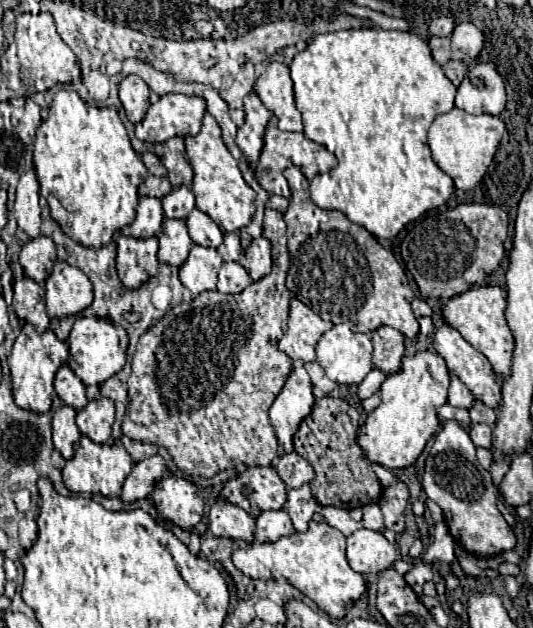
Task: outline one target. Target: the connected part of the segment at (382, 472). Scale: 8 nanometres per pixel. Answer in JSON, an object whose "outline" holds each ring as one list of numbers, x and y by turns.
{"outline":[[372,466,372,468,374,468,374,472,376,472,376,476,378,476,378,480,380,480,380,484,382,484,384,490,396,484,396,476,390,470,386,470,382,466]]}

